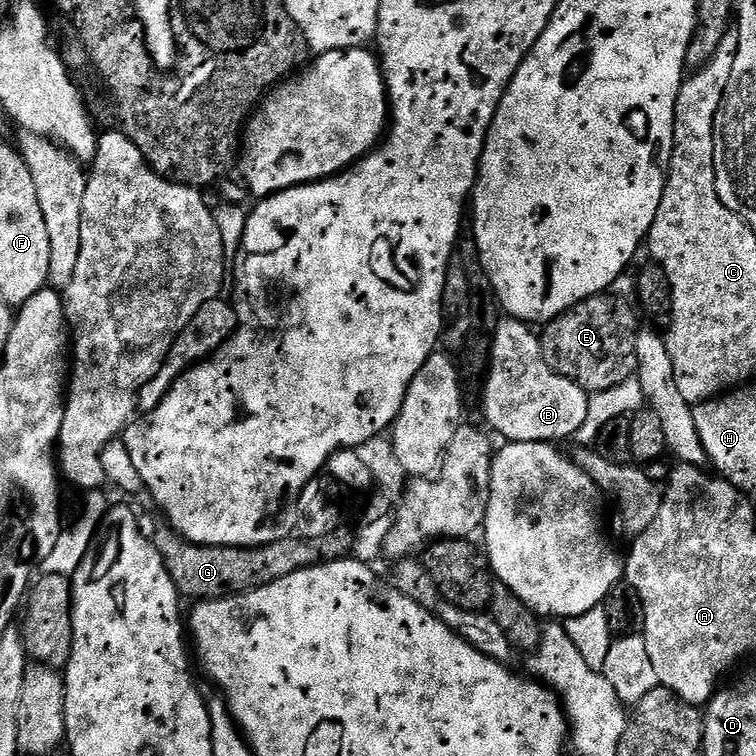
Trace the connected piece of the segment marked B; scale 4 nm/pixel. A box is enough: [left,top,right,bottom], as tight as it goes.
[484,318,589,442]

